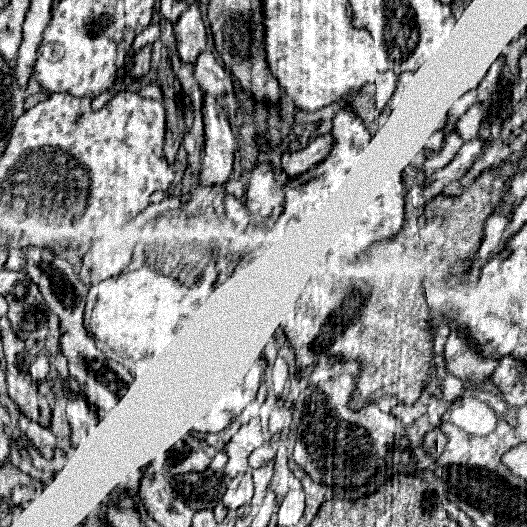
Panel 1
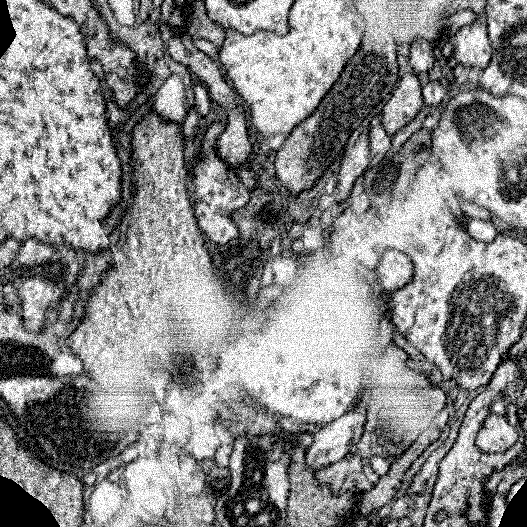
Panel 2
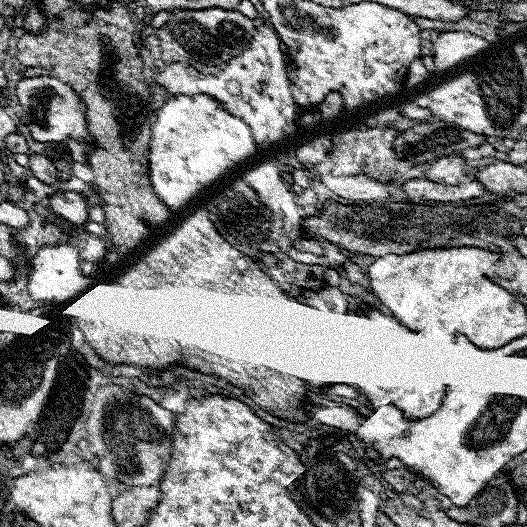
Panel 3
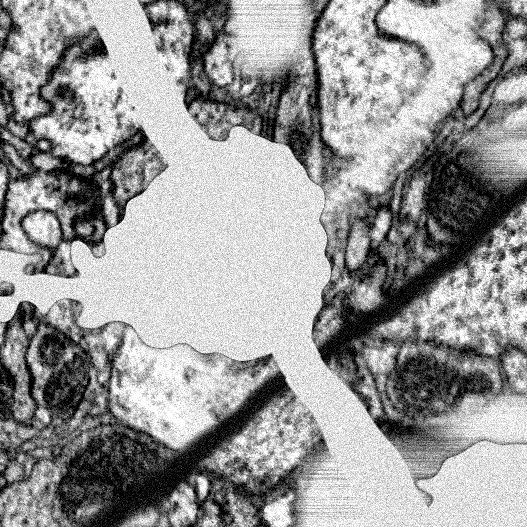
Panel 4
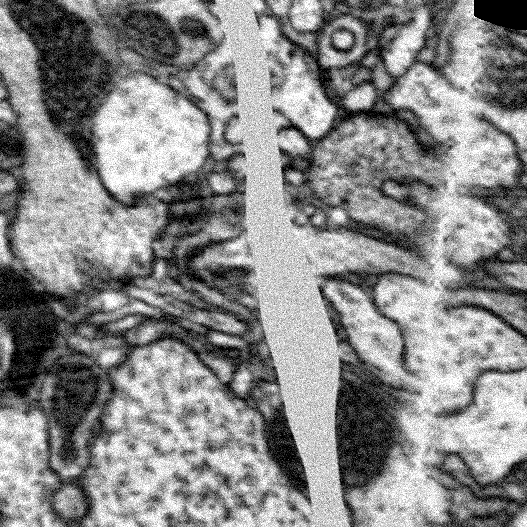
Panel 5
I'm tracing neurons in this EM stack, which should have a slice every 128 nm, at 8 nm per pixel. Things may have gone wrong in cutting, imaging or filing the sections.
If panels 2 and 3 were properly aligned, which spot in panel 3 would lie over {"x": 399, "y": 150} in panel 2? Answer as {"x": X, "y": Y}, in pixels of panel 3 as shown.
{"x": 439, "y": 153}

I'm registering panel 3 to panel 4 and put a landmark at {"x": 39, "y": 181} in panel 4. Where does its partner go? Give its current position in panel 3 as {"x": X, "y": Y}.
{"x": 386, "y": 47}

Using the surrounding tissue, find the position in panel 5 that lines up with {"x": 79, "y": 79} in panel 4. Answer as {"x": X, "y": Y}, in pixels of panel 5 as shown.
{"x": 487, "y": 125}

